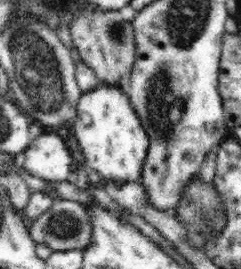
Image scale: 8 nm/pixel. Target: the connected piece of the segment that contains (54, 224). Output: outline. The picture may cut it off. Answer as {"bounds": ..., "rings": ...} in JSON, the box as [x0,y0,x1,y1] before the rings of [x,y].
{"bounds":[27,200,92,251],"rings":[[[55,200],[27,226],[36,244],[45,243],[53,251],[85,249],[92,230],[85,206],[73,200]]]}

